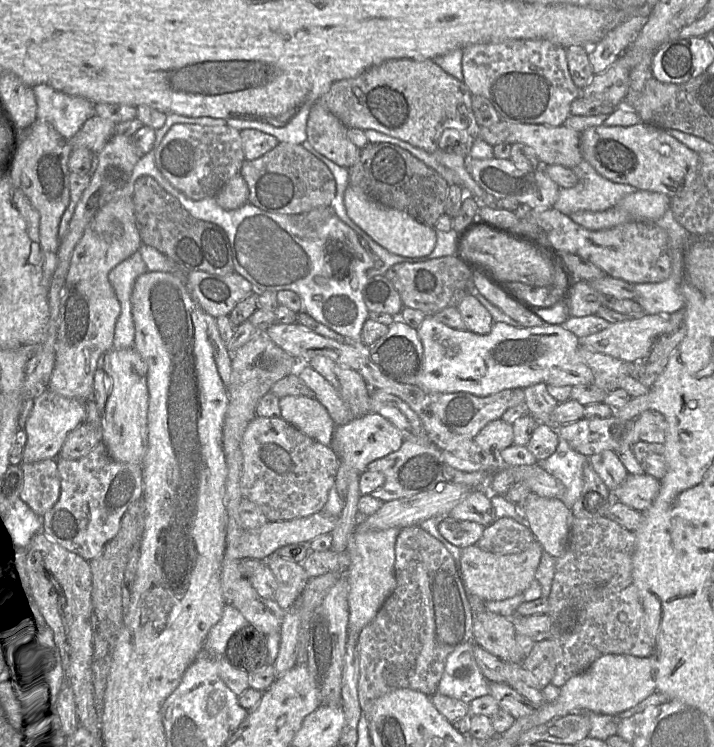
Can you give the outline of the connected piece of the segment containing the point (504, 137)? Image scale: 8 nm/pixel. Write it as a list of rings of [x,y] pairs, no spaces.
[[[499,121],[490,127],[480,127],[479,139],[485,141],[490,146],[500,143],[515,144],[521,143],[530,147],[542,165],[561,165],[572,169],[582,160],[580,151],[580,132],[561,126],[546,126],[543,124],[522,124]]]

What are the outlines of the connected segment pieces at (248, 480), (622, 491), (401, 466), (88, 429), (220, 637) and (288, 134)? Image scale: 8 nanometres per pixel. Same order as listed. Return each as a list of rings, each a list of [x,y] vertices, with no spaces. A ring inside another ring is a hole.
[[[256,417],[243,435],[242,456],[242,496],[257,504],[268,522],[289,521],[323,511],[339,468],[339,459],[331,447],[303,434],[281,417]]]
[[[645,473],[628,474],[624,482],[613,491],[613,499],[644,513],[652,505],[660,487],[659,480]]]
[[[371,389],[370,395],[374,400],[398,409],[409,421],[413,433],[420,439],[420,442],[412,442],[405,439],[399,450],[368,465],[369,470],[380,472],[384,477],[383,485],[371,493],[372,497],[388,502],[433,490],[442,483],[461,484],[470,489],[486,490],[489,475],[483,472],[463,472],[449,466],[442,458],[441,450],[430,441],[419,416],[407,403],[393,394],[378,389]]]
[[[82,423],[66,437],[56,459],[77,460],[102,442],[101,425]]]
[[[225,605],[220,620],[210,629],[203,649],[209,657],[223,656],[231,636],[247,625],[249,624],[237,609]]]
[[[304,106],[294,119],[287,125],[277,127],[266,122],[224,118],[226,123],[241,131],[246,128],[257,129],[264,133],[275,136],[279,142],[288,142],[293,144],[302,144],[307,140],[307,121],[311,106]]]

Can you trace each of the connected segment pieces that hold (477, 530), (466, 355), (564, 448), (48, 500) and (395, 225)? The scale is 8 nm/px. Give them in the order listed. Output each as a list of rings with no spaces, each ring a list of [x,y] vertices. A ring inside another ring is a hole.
[[[448,515],[443,516],[438,525],[442,537],[460,549],[477,545],[484,529],[476,522],[455,520]]]
[[[426,316],[417,328],[423,346],[422,369],[418,386],[427,393],[468,392],[484,397],[505,389],[525,389],[537,383],[554,386],[593,384],[593,373],[578,354],[580,339],[562,325],[545,325],[517,329],[505,323],[493,323],[490,333],[479,335],[457,330]]]
[[[559,438],[556,451],[547,459],[536,463],[555,477],[564,486],[561,501],[571,509],[579,498],[583,487],[583,468],[588,457],[573,450],[564,439]]]
[[[56,459],[21,463],[22,488],[16,503],[42,517],[58,501],[60,478]]]
[[[351,185],[345,190],[344,203],[351,220],[389,252],[413,258],[427,256],[434,250],[436,229],[417,221],[408,213],[376,203]]]

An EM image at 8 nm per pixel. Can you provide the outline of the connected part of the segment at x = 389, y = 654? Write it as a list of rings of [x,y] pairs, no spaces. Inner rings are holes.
[[[418,525],[401,529],[395,543],[396,587],[375,618],[360,632],[356,645],[359,676],[357,694],[368,727],[372,707],[382,695],[407,688],[432,696],[444,672],[447,656],[456,648],[472,641],[473,615],[486,611],[485,601],[468,594],[463,585],[459,565],[447,548]]]

